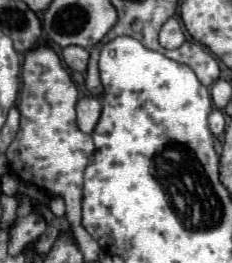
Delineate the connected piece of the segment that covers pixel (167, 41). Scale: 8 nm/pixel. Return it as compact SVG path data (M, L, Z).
M171 17L165 21L165 25L161 27L161 33L159 33L159 43L165 47L165 49L177 49L181 47L185 41L185 35L183 35L183 29L181 29L181 23Z

